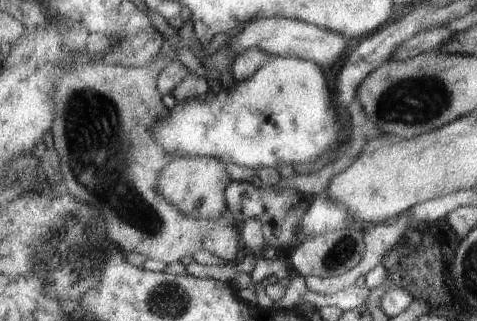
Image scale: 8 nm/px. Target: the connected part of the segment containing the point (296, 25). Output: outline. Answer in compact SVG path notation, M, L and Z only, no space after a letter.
M271 17L250 22L226 45L230 46L239 56L246 50L260 48L271 56L302 58L316 62L326 69L331 68L343 53L347 54L348 49L352 48L348 46L349 41L346 38L348 36L344 36L344 34L338 34L334 30L322 30L314 24L308 24L308 22L296 18Z

